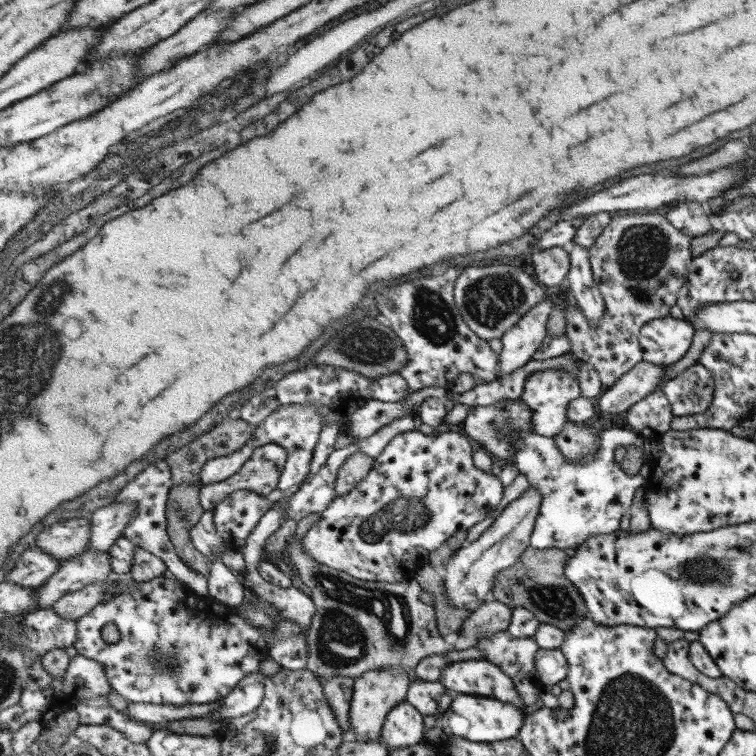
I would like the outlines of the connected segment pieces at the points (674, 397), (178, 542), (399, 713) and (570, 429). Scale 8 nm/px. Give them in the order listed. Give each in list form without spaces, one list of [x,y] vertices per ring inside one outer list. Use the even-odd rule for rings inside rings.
[[[698,361],[659,388],[668,401],[673,417],[704,412],[714,396],[712,374]],[[690,396],[696,396],[693,401]]]
[[[200,480],[172,487],[167,506],[167,532],[181,559],[189,567],[209,578],[212,562],[199,551],[191,539],[191,528],[201,521],[206,512],[200,497],[202,485]]]
[[[408,700],[398,704],[387,715],[387,722],[381,732],[382,742],[395,748],[407,748],[421,743],[425,734],[423,716],[424,714]]]
[[[568,421],[554,440],[565,460],[575,462],[597,455],[602,448],[601,436],[602,432],[591,426],[585,426],[585,423],[574,424]]]

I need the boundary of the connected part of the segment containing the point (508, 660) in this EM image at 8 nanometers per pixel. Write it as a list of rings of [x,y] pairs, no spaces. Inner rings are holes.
[[[507,631],[497,632],[497,634],[489,634],[482,640],[479,640],[477,647],[482,650],[482,654],[486,656],[486,659],[490,662],[498,664],[507,675],[515,681],[517,685],[519,695],[522,696],[530,707],[538,707],[541,703],[539,695],[541,695],[544,685],[537,676],[537,663],[535,658],[537,652],[541,650],[537,644],[536,637],[529,636],[529,638],[513,638]]]

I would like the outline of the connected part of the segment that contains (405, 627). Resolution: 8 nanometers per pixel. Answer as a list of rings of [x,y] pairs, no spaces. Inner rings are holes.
[[[291,535],[287,544],[287,558],[297,568],[299,580],[311,589],[311,598],[318,605],[313,624],[307,628],[307,649],[310,655],[308,669],[326,679],[335,676],[359,678],[367,671],[383,667],[403,667],[405,672],[411,670],[427,659],[427,656],[445,654],[454,650],[454,645],[443,640],[441,628],[434,605],[421,599],[423,588],[416,580],[391,582],[364,581],[343,571],[323,566],[317,559],[307,555],[303,547],[303,537]]]

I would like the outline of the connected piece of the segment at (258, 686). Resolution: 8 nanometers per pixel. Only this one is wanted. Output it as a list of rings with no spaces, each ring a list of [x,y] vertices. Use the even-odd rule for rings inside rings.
[[[262,671],[246,676],[231,694],[222,698],[223,705],[210,714],[213,722],[237,718],[261,707],[266,693],[265,682],[266,676]]]

